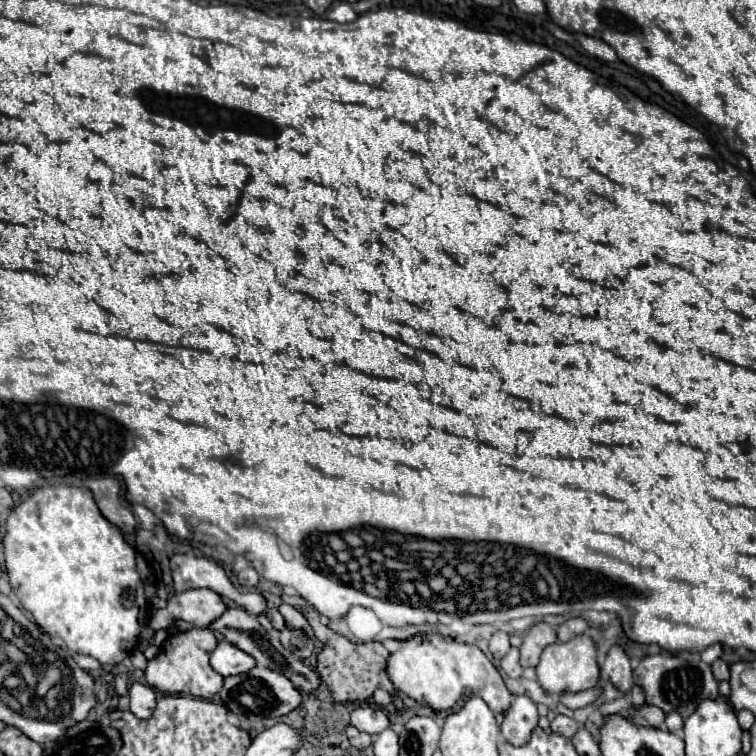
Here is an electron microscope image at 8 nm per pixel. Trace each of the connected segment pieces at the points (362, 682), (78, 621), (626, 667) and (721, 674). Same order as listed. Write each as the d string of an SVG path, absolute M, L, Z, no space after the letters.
M307 606L305 614L313 626L315 636L323 642L323 650L317 656L317 672L321 674L321 680L327 684L331 696L335 702L357 702L357 700L369 700L373 696L375 688L385 688L387 692L393 694L393 684L387 678L385 666L387 666L387 656L389 652L381 642L351 642L339 632L331 630L323 622L319 622L319 614Z
M65 484L37 488L9 514L3 546L13 592L41 628L63 638L69 650L93 656L101 664L115 666L131 654L139 642L143 626L147 624L149 608L145 586L137 570L137 554L123 538L123 532L99 512L89 488Z
M611 646L611 650L607 652L607 658L603 662L603 670L607 672L607 676L611 678L611 682L623 690L629 692L633 688L633 668L631 668L631 660L625 654L625 650L621 646Z
M717 658L713 664L713 674L717 680L727 680L729 678L729 664L723 658Z

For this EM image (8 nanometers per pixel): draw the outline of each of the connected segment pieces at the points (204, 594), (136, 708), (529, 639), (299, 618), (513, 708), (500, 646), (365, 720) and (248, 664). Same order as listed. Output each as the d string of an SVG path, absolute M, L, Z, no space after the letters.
M209 588L185 590L169 598L166 608L153 610L148 626L155 631L166 630L173 620L181 619L195 624L195 628L207 628L225 608L221 596Z
M133 682L133 686L129 688L129 698L131 698L131 706L129 710L137 716L137 718L149 718L155 710L155 690L147 684L139 684Z
M537 622L533 624L521 644L521 666L537 666L539 664L539 656L545 650L545 646L557 642L557 632L553 626L549 626L547 622Z
M281 604L279 612L283 614L287 628L303 628L307 624L307 618L301 614L301 610L297 610L291 604Z
M513 696L509 710L501 722L503 738L513 744L525 744L529 732L537 726L537 706L529 696Z
M497 630L489 642L489 650L495 658L503 658L505 652L509 652L509 634L503 632L503 630Z
M361 704L351 712L351 724L369 734L379 734L381 730L391 726L391 720L381 708L371 708L369 704Z
M221 640L215 648L215 652L211 654L211 666L221 676L233 676L233 674L249 672L255 666L255 660L247 652L239 650L235 644Z

